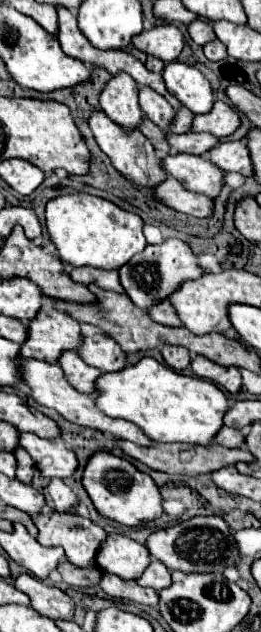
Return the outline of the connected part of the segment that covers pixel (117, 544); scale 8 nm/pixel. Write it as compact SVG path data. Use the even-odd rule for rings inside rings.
M125 535L105 539L97 553L97 565L121 579L139 579L149 563L151 557L147 547Z

